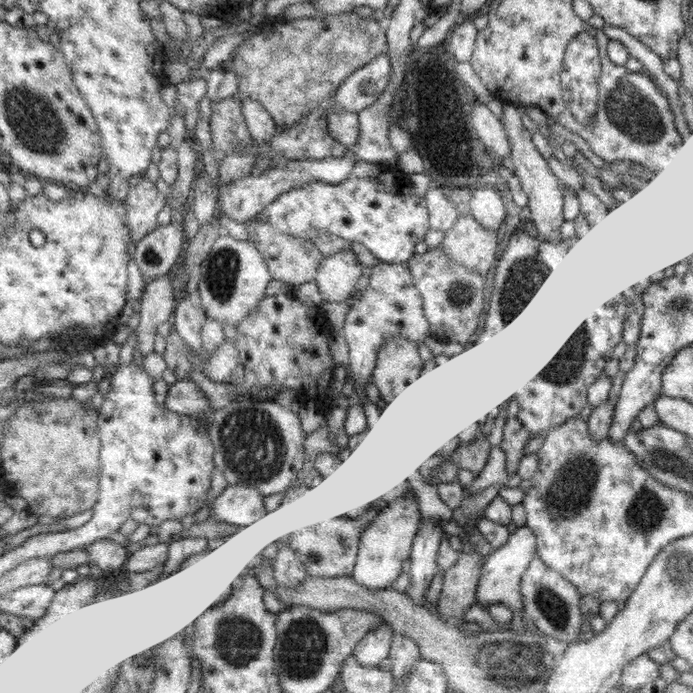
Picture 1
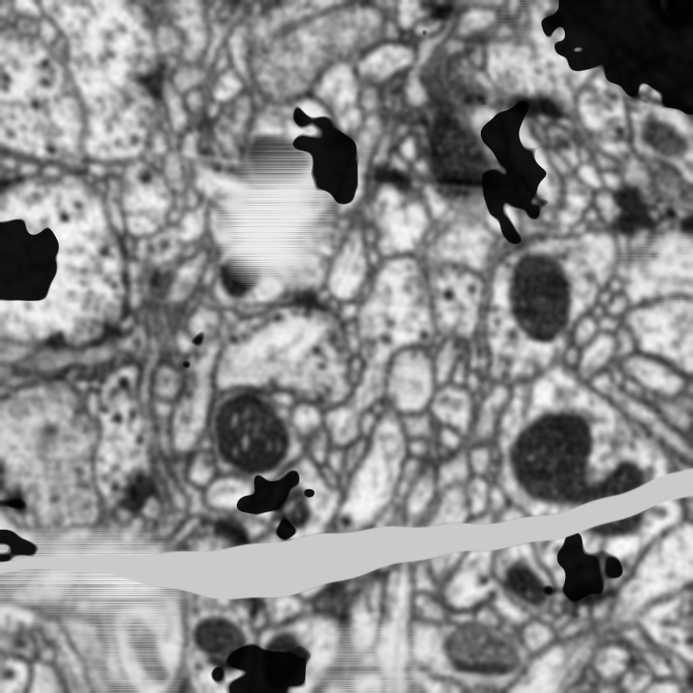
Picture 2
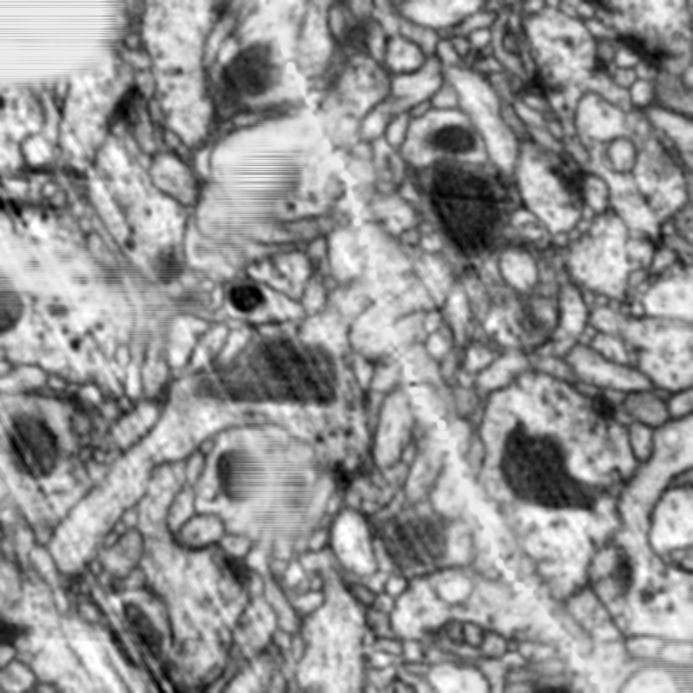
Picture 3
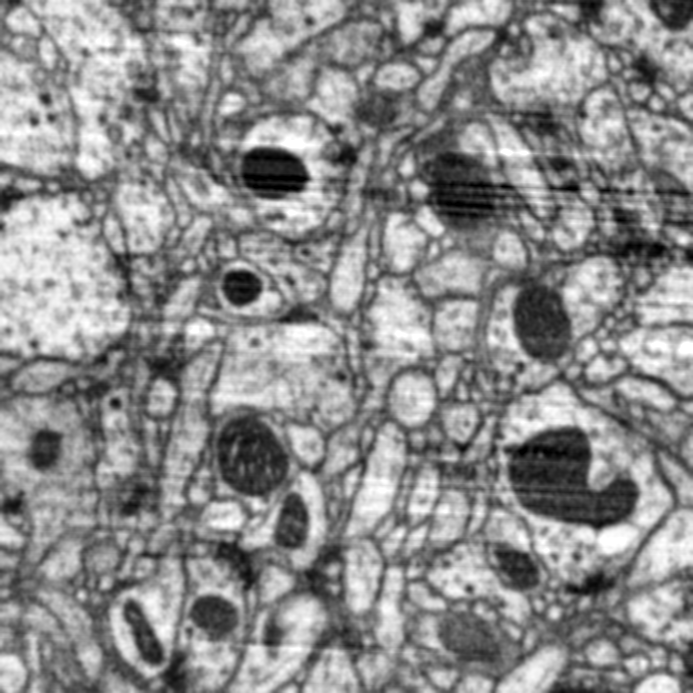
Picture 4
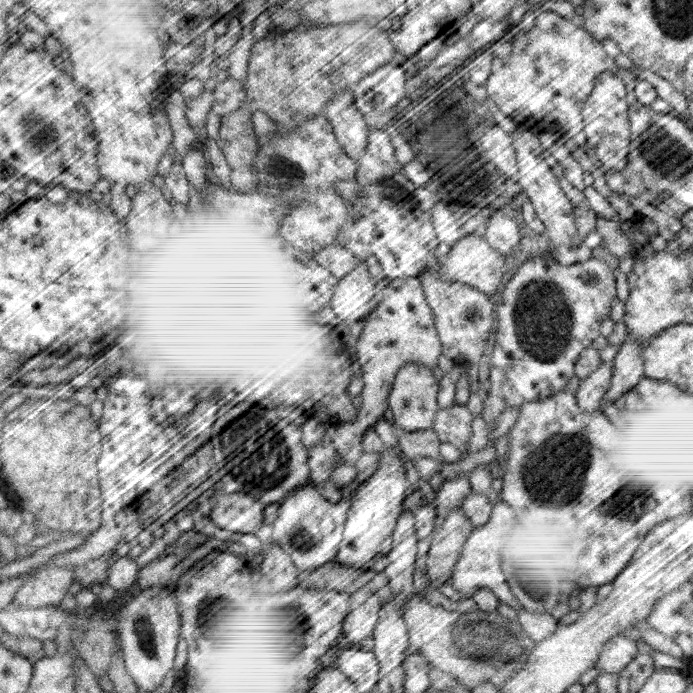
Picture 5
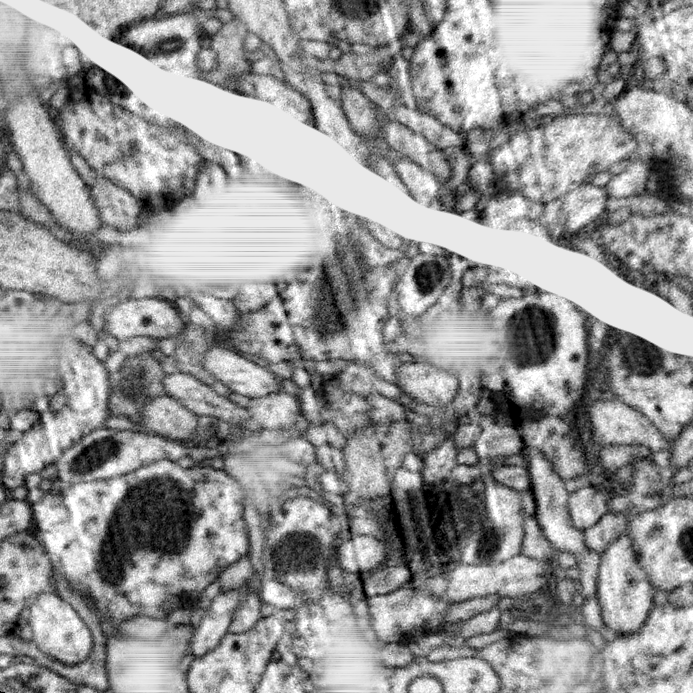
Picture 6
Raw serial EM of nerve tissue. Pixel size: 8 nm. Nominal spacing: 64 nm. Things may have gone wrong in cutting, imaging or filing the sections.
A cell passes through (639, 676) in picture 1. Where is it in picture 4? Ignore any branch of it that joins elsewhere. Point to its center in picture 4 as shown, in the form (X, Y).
(602, 653)

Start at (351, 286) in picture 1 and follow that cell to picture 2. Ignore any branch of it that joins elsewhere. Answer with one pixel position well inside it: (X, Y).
(350, 270)

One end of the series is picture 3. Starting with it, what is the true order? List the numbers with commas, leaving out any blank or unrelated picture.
3, 6, 4, 2, 5, 1

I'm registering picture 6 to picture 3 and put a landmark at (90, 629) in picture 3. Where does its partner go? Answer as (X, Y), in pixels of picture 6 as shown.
(171, 0)

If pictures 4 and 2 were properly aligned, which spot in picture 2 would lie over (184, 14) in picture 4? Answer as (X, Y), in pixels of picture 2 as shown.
(182, 0)

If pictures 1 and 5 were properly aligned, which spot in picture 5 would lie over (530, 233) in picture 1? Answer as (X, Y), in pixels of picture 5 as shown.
(547, 256)

